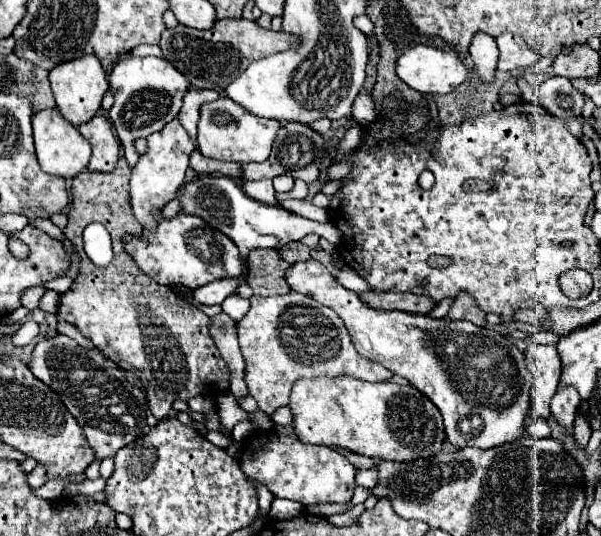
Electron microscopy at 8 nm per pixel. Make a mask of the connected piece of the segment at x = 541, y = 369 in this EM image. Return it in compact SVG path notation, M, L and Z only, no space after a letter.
M529 345L525 351L527 367L533 375L531 407L537 417L547 419L551 415L549 403L557 391L561 379L561 357L555 345Z

